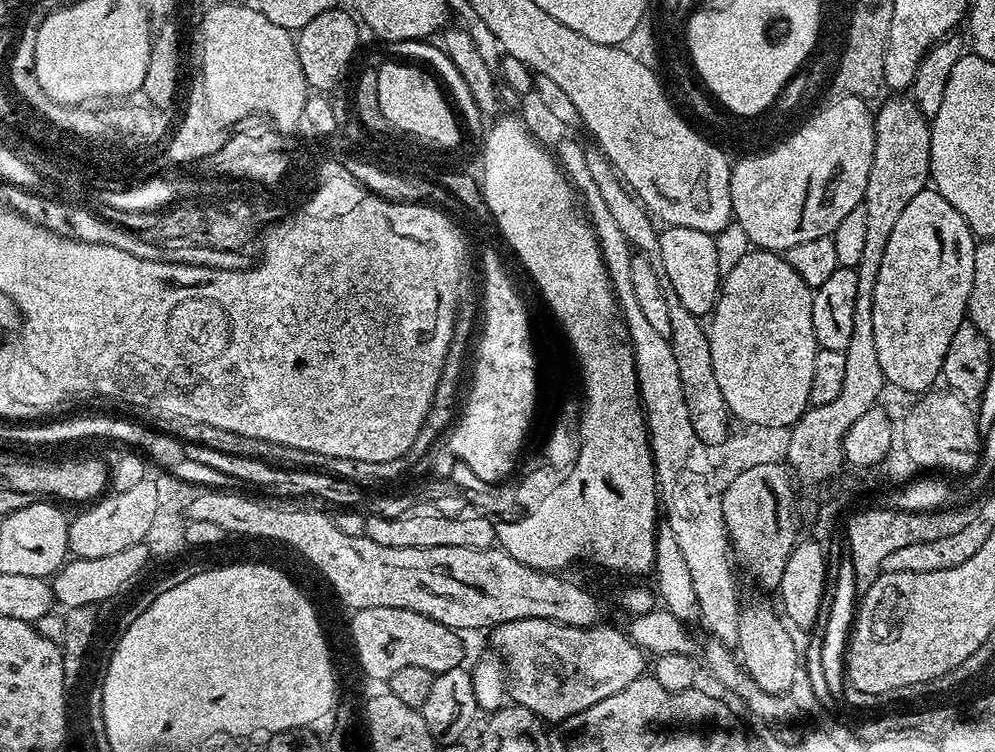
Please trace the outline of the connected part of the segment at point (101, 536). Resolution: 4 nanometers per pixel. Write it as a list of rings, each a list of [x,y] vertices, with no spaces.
[[[145,478],[138,482],[138,486],[130,486],[130,490],[112,492],[106,496],[89,503],[84,508],[85,512],[71,517],[68,525],[68,551],[73,557],[106,558],[106,554],[126,550],[126,546],[145,543],[147,530],[154,521],[158,507],[154,479]]]

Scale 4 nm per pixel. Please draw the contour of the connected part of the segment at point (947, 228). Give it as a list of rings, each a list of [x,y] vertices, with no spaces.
[[[925,190],[914,194],[914,198],[910,198],[910,202],[906,205],[906,210],[902,210],[902,215],[899,216],[894,231],[890,233],[890,242],[886,242],[886,254],[882,254],[882,266],[878,266],[878,278],[874,282],[874,306],[872,307],[872,313],[874,314],[874,347],[878,350],[878,363],[882,365],[884,379],[891,387],[893,384],[894,387],[901,388],[904,392],[923,394],[935,385],[932,384],[935,380],[939,381],[941,379],[944,371],[946,349],[950,347],[950,338],[954,338],[954,330],[958,330],[958,326],[965,323],[966,320],[968,299],[974,282],[976,246],[977,241],[974,239],[974,234],[968,229],[968,224],[962,218],[962,214],[958,214],[958,210],[954,210],[954,206],[950,206],[950,202],[946,202],[946,198],[942,198],[940,193],[935,190]]]

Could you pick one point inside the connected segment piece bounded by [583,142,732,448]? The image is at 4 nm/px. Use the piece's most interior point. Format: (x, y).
(709, 416)

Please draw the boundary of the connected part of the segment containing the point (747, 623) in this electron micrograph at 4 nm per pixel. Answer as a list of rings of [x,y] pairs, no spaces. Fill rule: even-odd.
[[[752,604],[741,611],[738,659],[750,674],[750,678],[754,678],[758,686],[762,686],[762,690],[775,696],[783,696],[790,690],[793,671],[800,667],[802,658],[796,653],[796,644],[788,633],[789,625],[782,619],[781,613],[773,608],[768,604]]]

